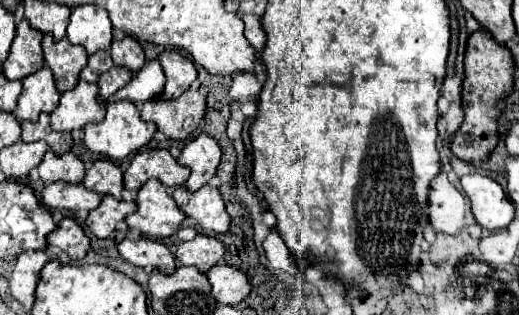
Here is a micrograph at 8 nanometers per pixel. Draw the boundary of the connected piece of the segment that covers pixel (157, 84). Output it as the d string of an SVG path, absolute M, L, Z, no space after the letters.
M153 59L141 71L137 71L123 89L119 89L115 95L111 95L111 99L107 99L107 103L115 103L115 99L127 99L131 103L145 103L149 99L161 97L163 87L165 87L163 69Z

